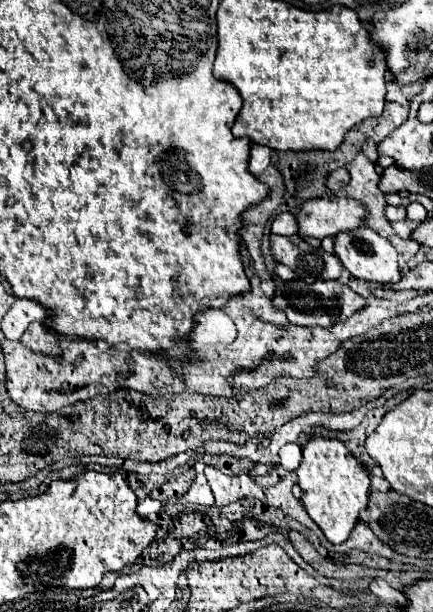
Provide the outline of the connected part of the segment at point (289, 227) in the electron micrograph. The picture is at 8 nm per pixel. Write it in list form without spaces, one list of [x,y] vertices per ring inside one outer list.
[[[292,212],[280,214],[280,216],[272,222],[272,232],[276,232],[276,234],[296,234],[296,232],[298,232],[296,216],[294,216]]]

